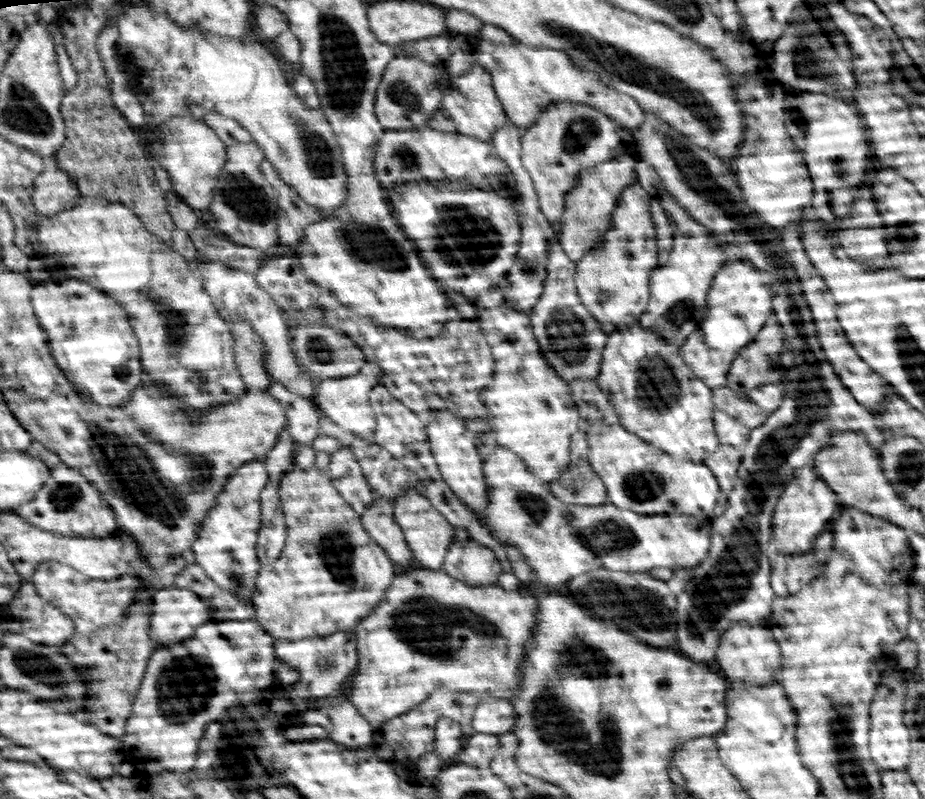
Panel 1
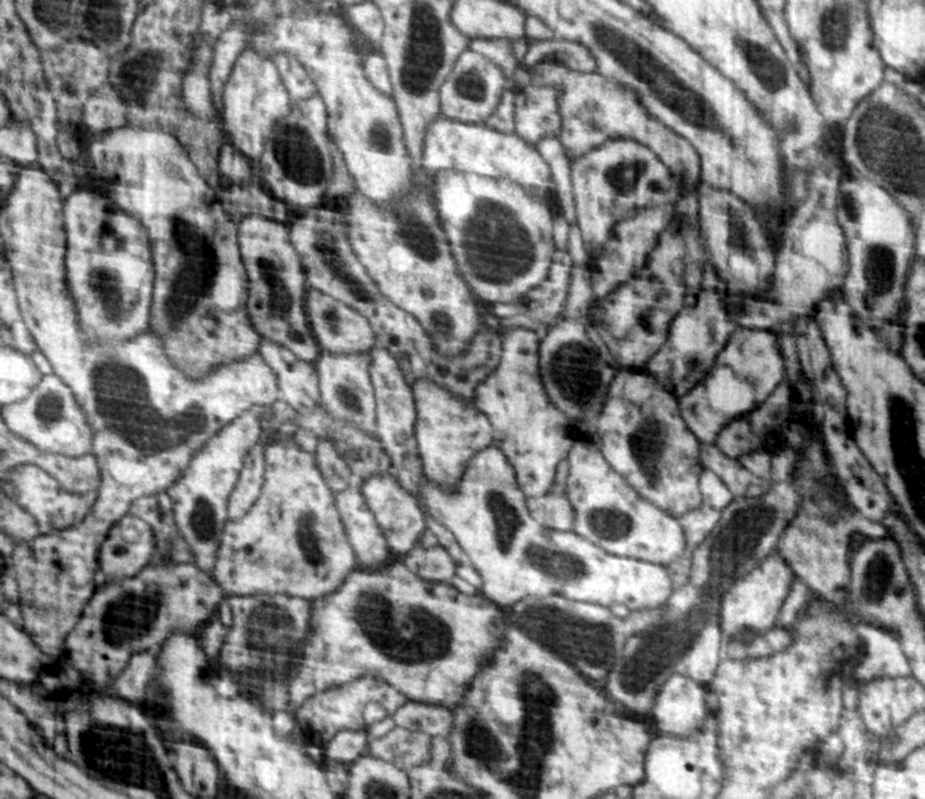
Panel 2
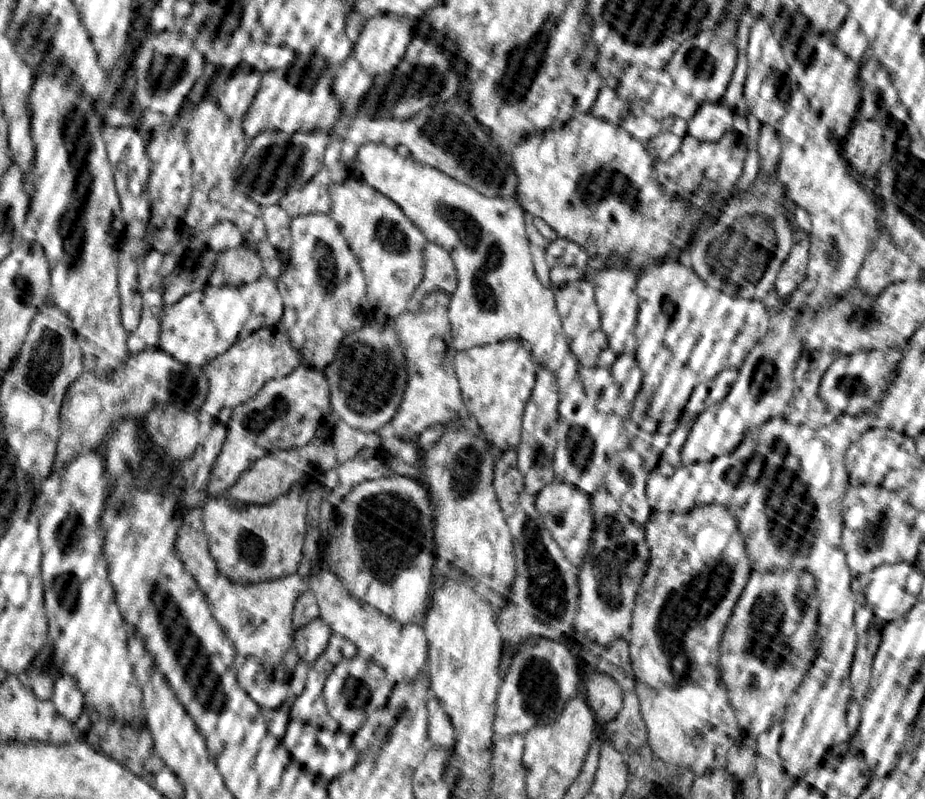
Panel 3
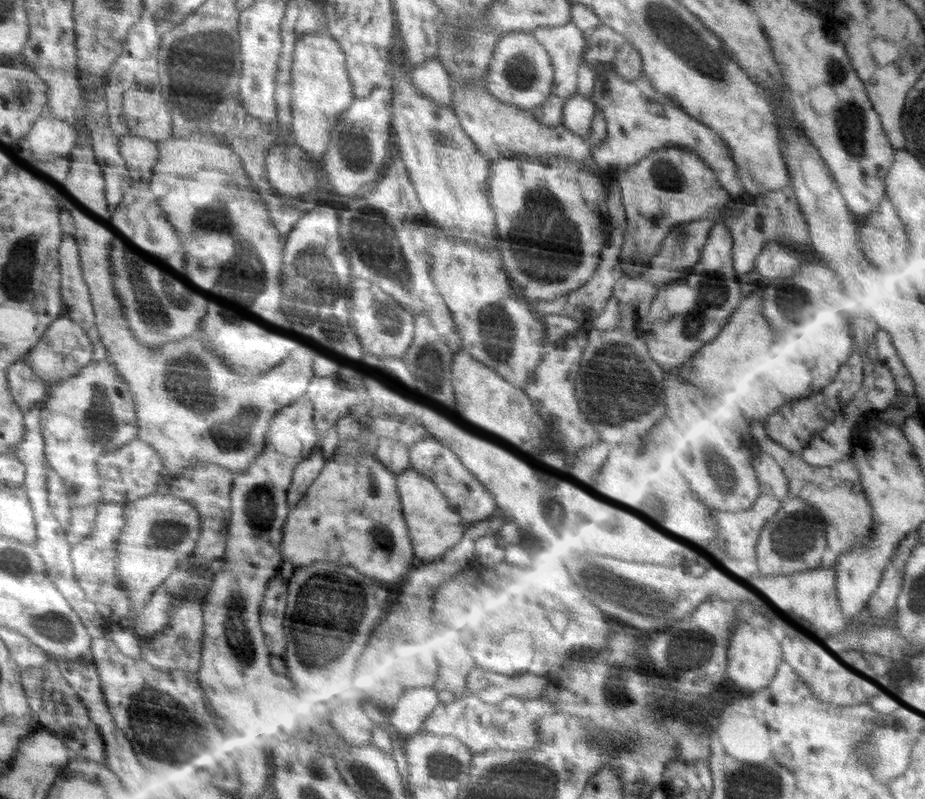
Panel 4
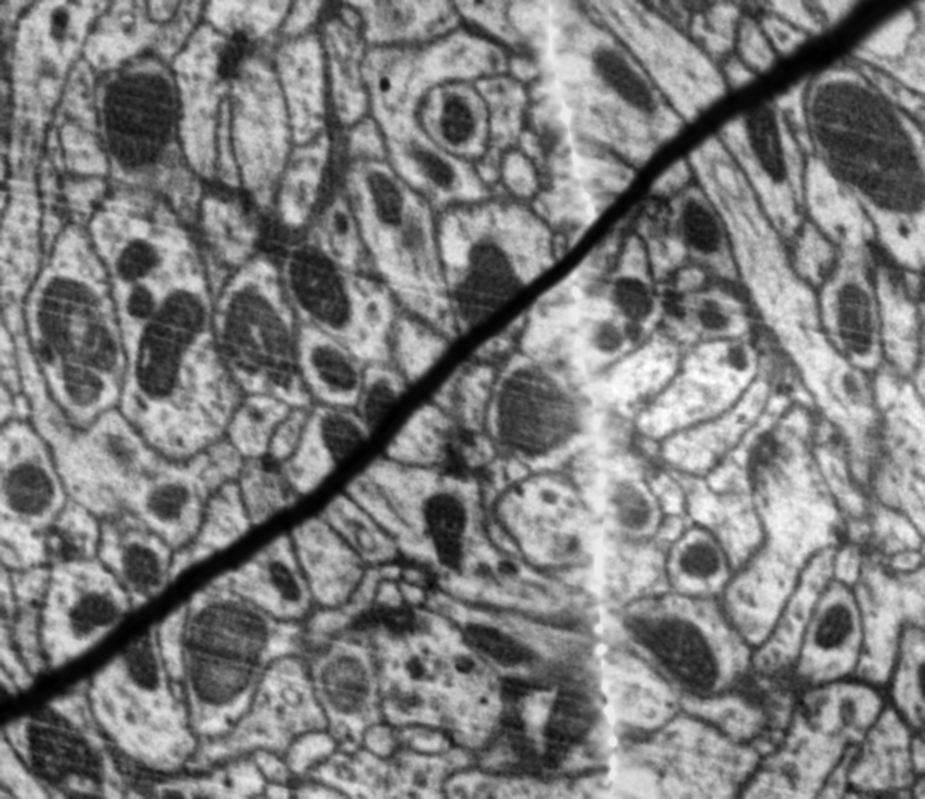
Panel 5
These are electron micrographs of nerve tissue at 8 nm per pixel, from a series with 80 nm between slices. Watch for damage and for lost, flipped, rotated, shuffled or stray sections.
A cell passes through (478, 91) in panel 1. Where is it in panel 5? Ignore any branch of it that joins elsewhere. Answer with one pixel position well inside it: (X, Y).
(519, 173)

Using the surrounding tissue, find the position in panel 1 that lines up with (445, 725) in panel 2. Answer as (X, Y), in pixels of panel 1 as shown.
(520, 720)

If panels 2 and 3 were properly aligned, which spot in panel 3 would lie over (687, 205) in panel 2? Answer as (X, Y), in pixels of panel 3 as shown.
(195, 499)

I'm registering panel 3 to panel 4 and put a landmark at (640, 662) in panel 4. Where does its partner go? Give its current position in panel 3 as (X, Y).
(487, 86)

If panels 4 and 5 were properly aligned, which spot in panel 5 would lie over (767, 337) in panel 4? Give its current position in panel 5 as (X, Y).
(685, 349)

